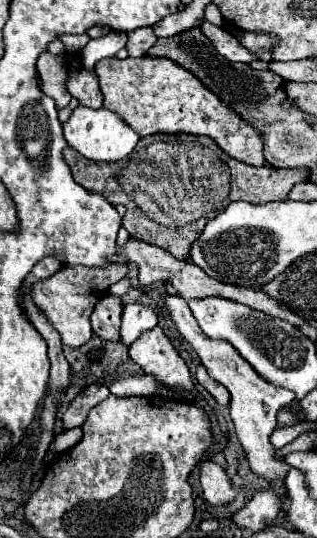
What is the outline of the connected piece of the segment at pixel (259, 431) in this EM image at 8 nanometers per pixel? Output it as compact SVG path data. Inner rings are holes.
M166 294L164 304L166 304L178 332L196 350L196 354L200 356L200 360L206 366L208 374L228 388L228 392L232 396L230 398L230 416L234 420L234 430L236 430L238 440L240 440L240 444L246 452L246 458L248 458L248 464L250 464L252 472L258 474L258 476L264 476L266 480L268 480L268 476L280 476L280 480L286 480L292 466L286 464L284 456L276 454L276 448L270 442L270 434L276 428L276 412L282 406L292 404L296 400L294 392L290 392L286 388L278 388L278 386L266 382L264 378L260 378L258 372L236 352L236 348L232 344L228 344L224 340L220 342L220 340L208 338L200 330L196 318L192 314L186 314L186 302L180 296Z

